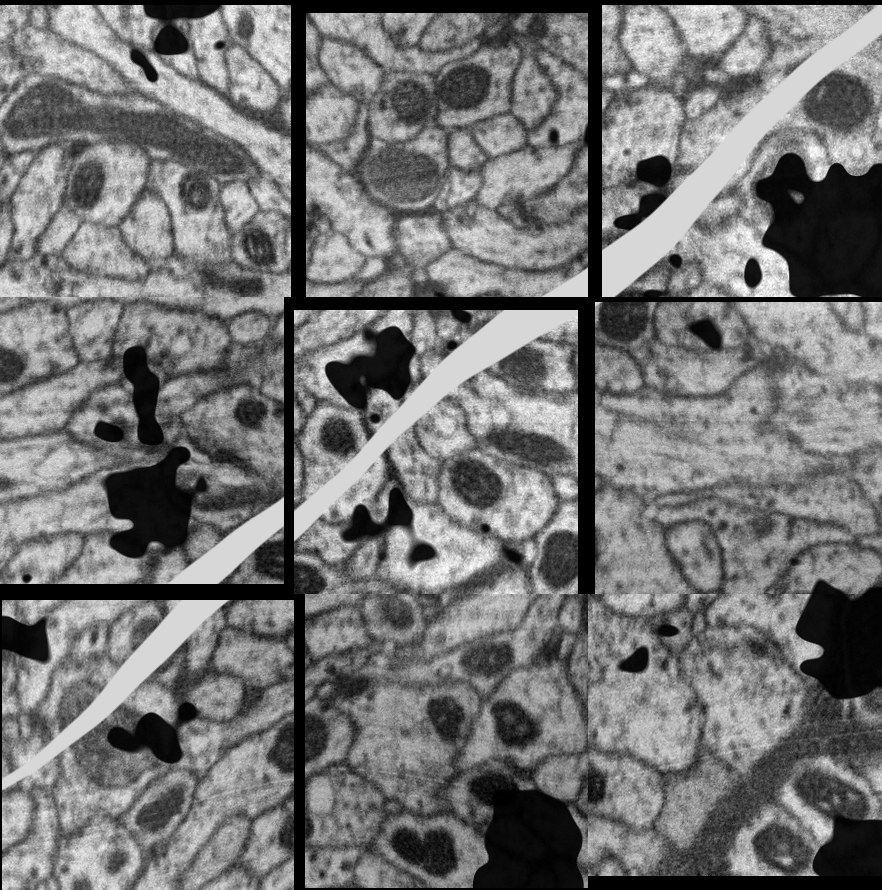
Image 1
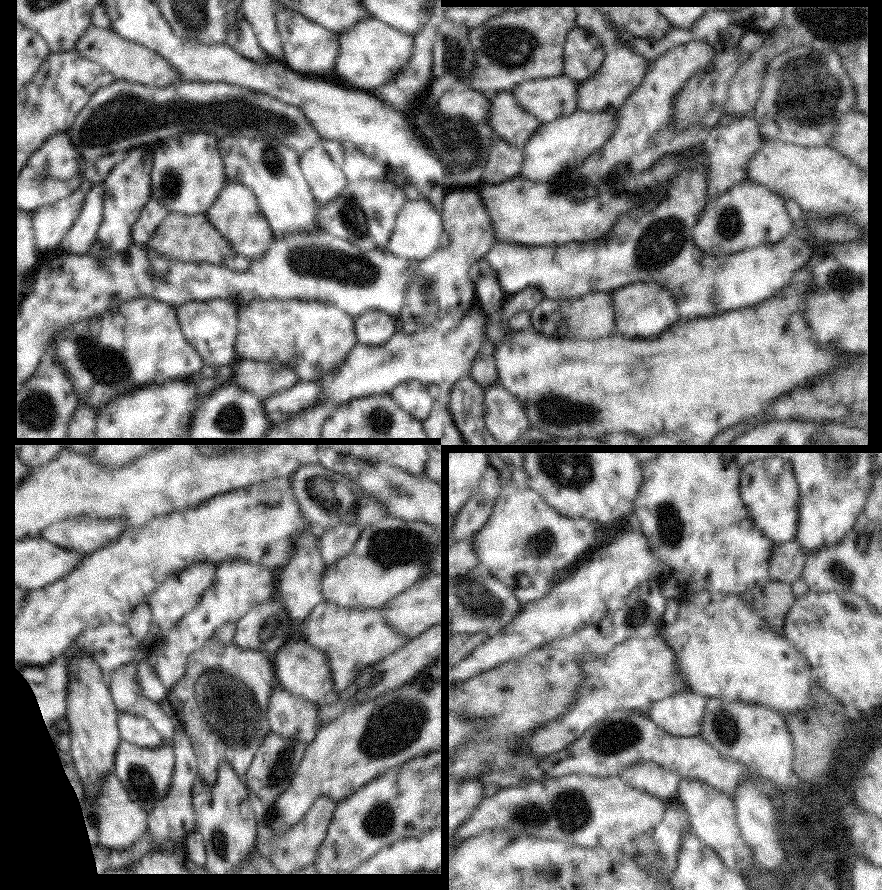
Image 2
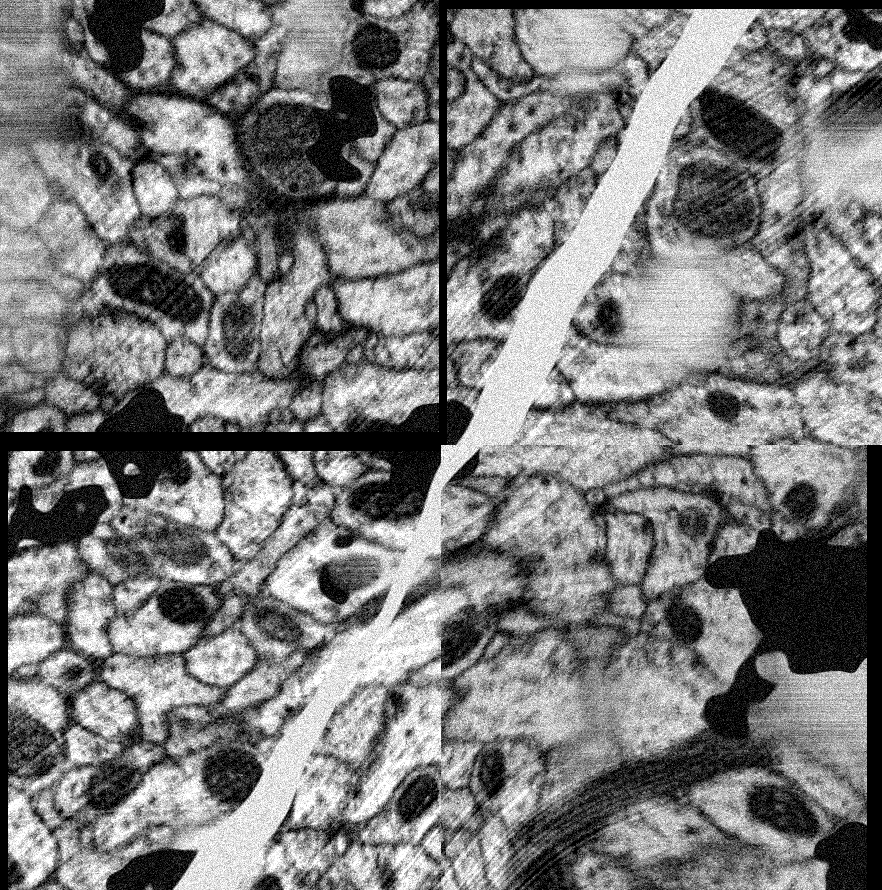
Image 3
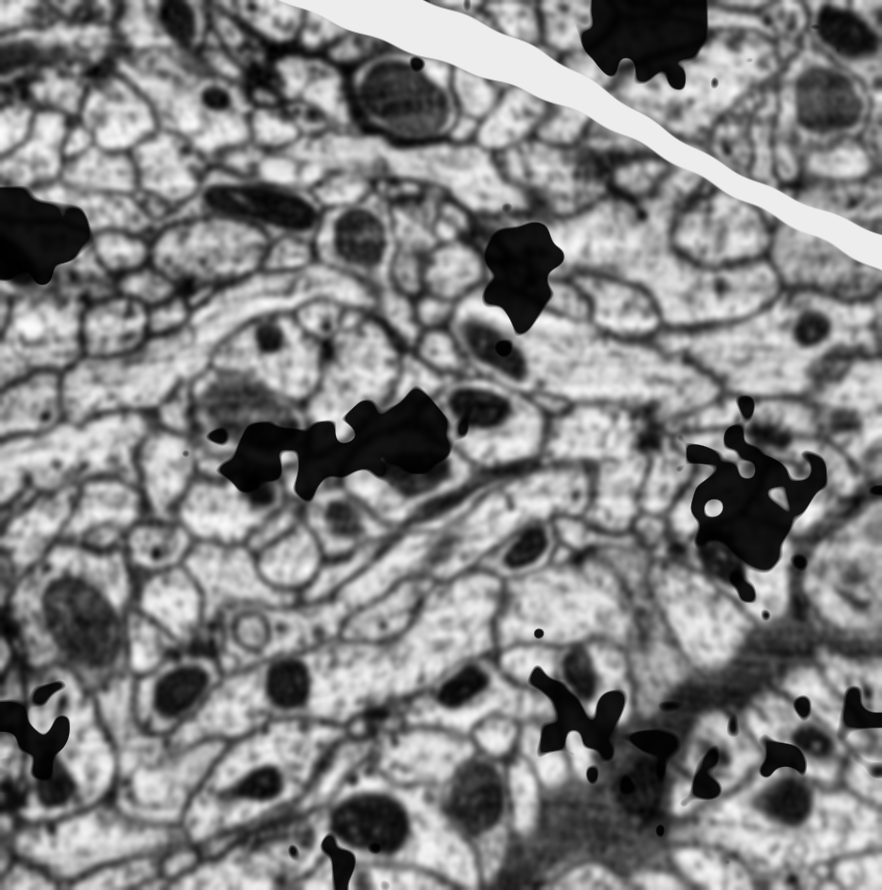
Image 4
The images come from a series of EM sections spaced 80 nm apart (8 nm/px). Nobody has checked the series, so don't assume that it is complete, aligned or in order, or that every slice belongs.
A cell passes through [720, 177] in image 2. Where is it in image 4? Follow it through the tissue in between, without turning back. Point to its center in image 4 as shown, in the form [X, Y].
[730, 151]

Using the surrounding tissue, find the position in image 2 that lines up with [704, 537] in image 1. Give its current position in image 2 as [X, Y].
[784, 479]

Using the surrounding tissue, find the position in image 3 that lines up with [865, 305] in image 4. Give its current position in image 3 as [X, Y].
[770, 388]

